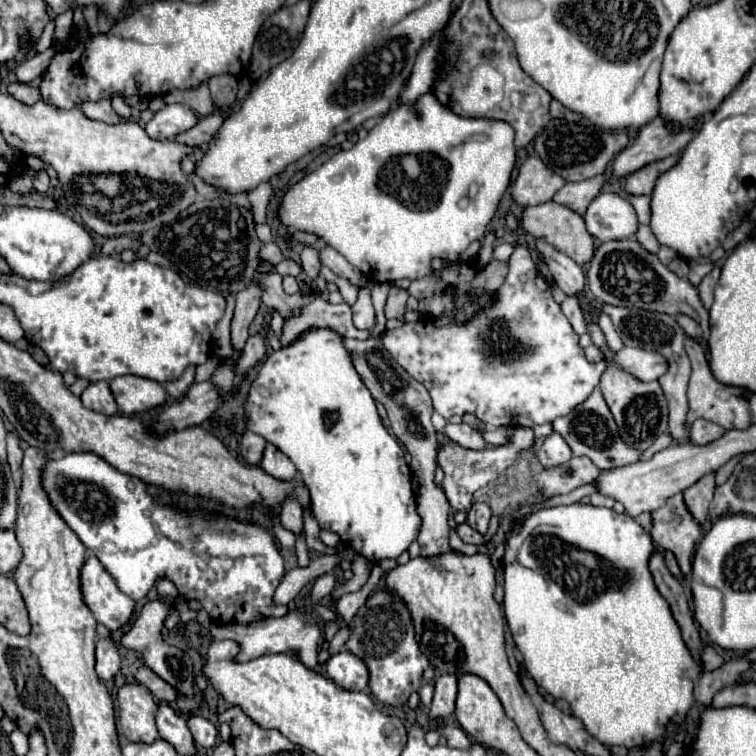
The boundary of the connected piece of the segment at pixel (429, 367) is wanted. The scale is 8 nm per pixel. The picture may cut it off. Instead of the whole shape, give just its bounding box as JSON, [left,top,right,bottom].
[383,245,607,431]

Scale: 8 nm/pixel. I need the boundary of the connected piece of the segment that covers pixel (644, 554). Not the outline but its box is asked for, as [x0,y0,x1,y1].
[502,503,701,749]

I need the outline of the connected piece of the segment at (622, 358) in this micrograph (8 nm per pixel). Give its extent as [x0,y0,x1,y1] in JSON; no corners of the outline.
[613,347,667,381]

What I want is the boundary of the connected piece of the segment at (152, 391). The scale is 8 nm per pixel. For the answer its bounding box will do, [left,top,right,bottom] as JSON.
[111,375,167,415]

